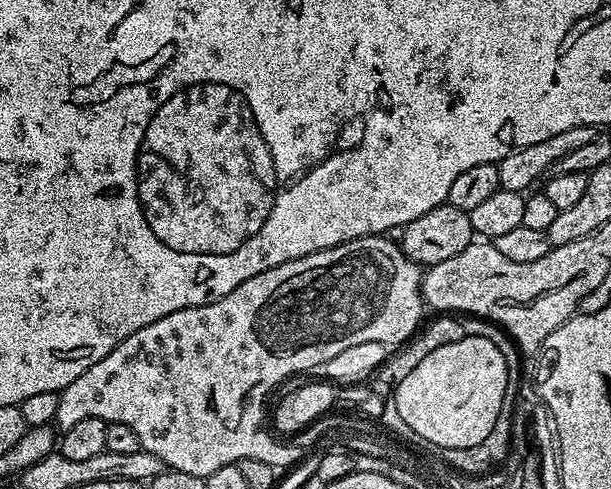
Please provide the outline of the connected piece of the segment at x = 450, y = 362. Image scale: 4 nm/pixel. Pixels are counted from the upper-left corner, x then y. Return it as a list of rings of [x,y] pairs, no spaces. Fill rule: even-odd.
[[[470,336],[462,340],[454,340],[454,344],[442,344],[442,348],[430,352],[430,356],[426,356],[426,360],[422,360],[422,364],[418,364],[418,368],[414,368],[414,372],[410,372],[410,376],[406,376],[406,380],[402,380],[400,385],[395,387],[394,392],[398,396],[398,412],[404,414],[406,424],[411,424],[415,431],[419,431],[424,438],[432,438],[437,444],[444,448],[462,448],[467,446],[473,447],[476,444],[482,444],[490,430],[494,426],[499,414],[505,410],[506,403],[503,396],[506,395],[507,384],[507,366],[506,358],[498,347],[495,347],[490,340],[484,339],[482,336]]]

